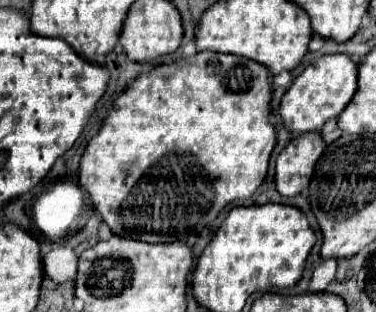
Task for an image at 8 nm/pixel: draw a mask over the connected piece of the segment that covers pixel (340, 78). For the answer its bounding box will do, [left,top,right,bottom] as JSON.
[279,54,359,134]

